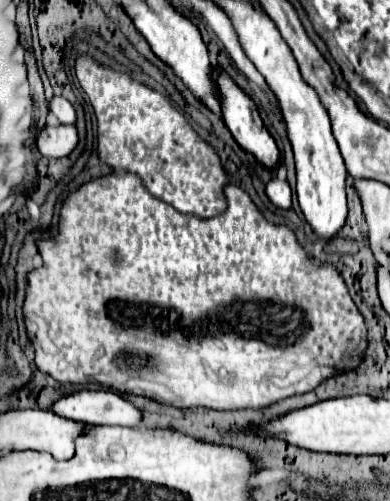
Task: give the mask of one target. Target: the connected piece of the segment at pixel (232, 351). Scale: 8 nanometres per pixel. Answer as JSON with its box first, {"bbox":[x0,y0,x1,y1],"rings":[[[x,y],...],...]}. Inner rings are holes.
{"bbox":[25,172,367,410],"rings":[[[117,172],[111,176],[103,176],[99,180],[91,180],[83,184],[77,192],[73,192],[63,208],[59,222],[59,236],[55,240],[39,240],[39,252],[43,256],[43,268],[29,272],[29,286],[25,298],[25,326],[29,338],[35,346],[35,364],[41,372],[47,372],[59,382],[87,384],[91,380],[99,382],[105,388],[113,388],[117,392],[147,396],[161,404],[191,408],[203,406],[213,410],[237,410],[237,408],[263,408],[287,396],[311,392],[319,382],[331,378],[333,374],[343,372],[347,368],[357,366],[365,342],[367,330],[363,324],[363,316],[351,300],[347,286],[339,272],[331,264],[317,264],[307,258],[303,248],[297,244],[295,234],[287,226],[275,226],[267,222],[249,194],[239,186],[225,186],[225,212],[221,216],[213,216],[209,220],[199,220],[195,216],[179,214],[173,206],[157,200],[151,194],[135,196],[135,184],[143,184],[141,178],[133,172]],[[341,360],[353,360],[353,364],[343,364]]]}

